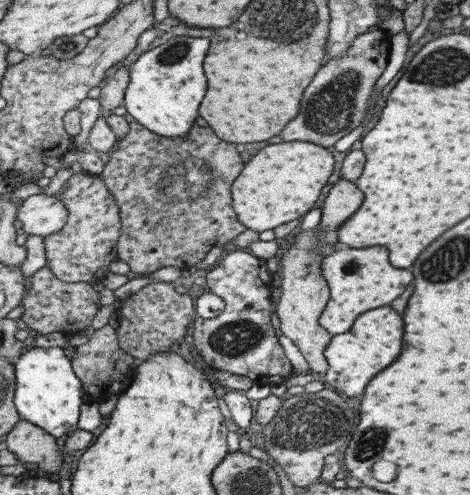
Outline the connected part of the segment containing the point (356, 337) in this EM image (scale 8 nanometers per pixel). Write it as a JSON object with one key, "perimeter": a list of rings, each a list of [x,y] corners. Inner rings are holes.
{"perimeter":[[[389,306],[369,310],[357,318],[351,330],[332,335],[324,355],[328,362],[325,380],[329,386],[343,396],[359,396],[363,394],[369,380],[387,368],[403,348],[403,318]]]}

